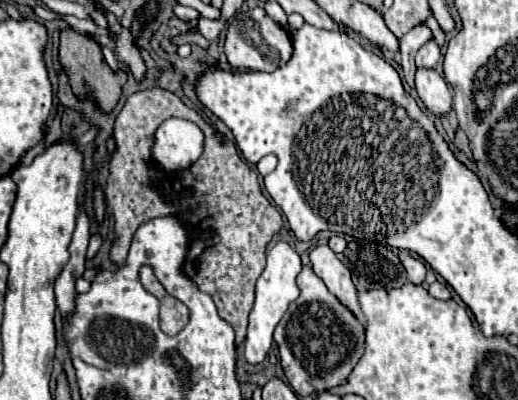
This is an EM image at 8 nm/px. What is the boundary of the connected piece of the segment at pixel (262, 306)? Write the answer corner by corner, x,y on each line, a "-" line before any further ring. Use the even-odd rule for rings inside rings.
280,241
276,243
270,251
268,251
268,261
266,261
266,269
260,275
258,283
256,283
256,303
254,309
250,313
250,323
248,323
248,335
246,335
246,359
248,363
256,365
260,363
266,355
268,349
272,345
272,333
274,327
278,325
278,321
282,319
282,315
286,313
288,305
298,297
298,285
296,285
296,277
302,271
302,261
300,255
296,253
294,247
290,247
288,243

